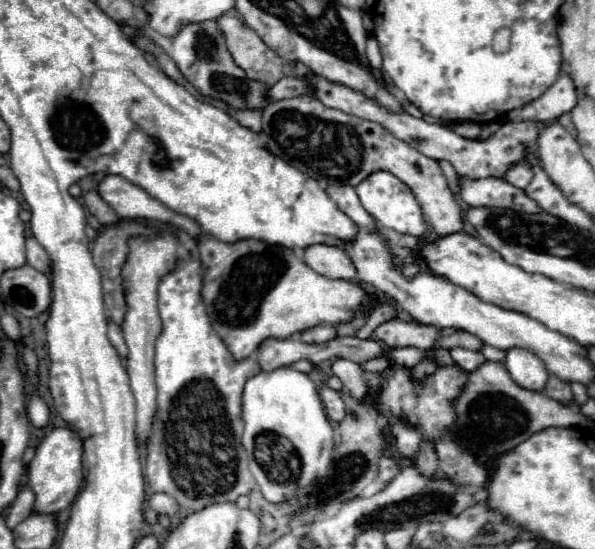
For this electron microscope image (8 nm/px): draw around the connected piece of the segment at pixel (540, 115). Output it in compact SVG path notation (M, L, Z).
M559 73L559 79L535 101L513 109L507 117L509 121L555 121L563 113L569 113L577 105L577 89L567 73Z

